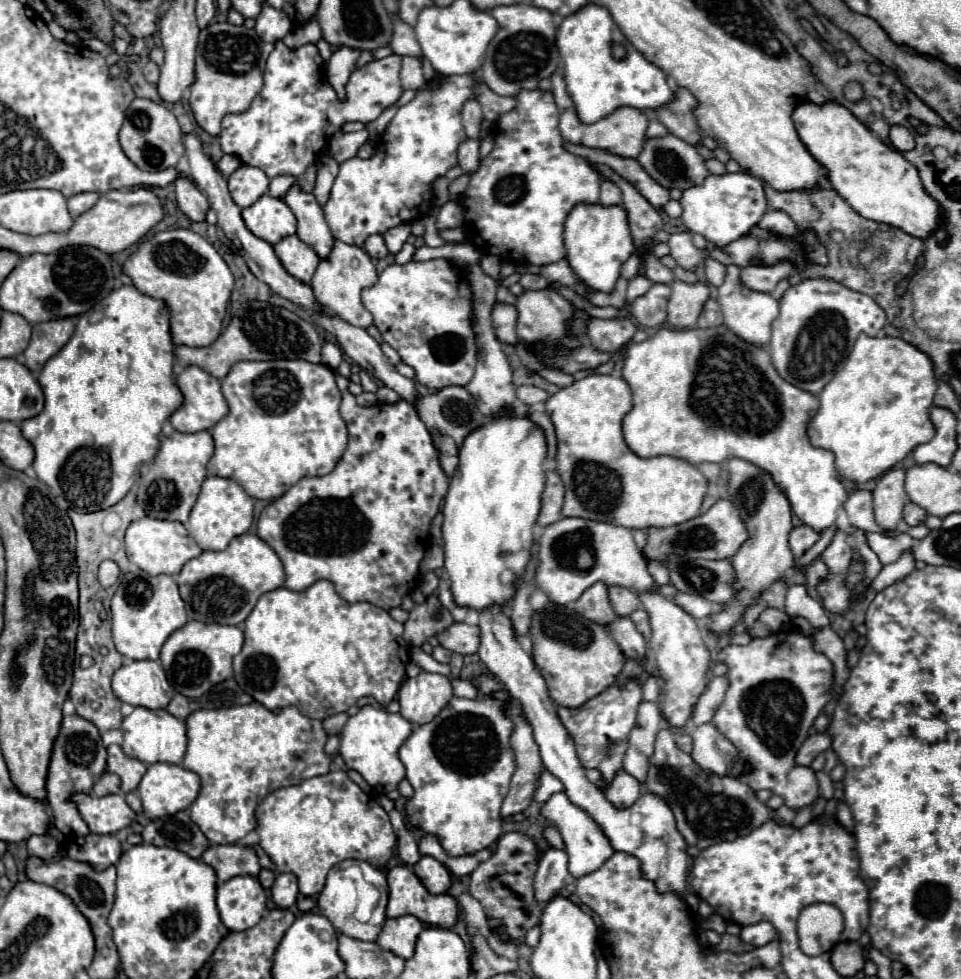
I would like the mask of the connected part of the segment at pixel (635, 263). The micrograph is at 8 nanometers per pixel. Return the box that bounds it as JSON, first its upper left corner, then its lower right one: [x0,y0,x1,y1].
[622,254,640,280]

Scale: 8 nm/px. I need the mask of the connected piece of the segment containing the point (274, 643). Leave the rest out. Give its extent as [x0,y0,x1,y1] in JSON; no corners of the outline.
[234,580,410,720]

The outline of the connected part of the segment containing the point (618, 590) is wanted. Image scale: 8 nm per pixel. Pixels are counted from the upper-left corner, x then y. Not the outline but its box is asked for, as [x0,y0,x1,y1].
[608,586,640,616]

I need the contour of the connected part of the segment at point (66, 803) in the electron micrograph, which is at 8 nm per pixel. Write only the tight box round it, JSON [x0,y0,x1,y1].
[46,716,106,836]

